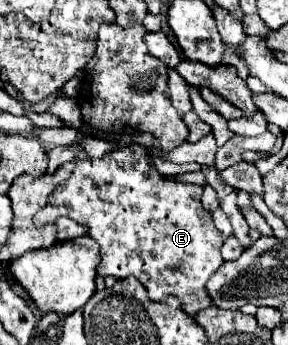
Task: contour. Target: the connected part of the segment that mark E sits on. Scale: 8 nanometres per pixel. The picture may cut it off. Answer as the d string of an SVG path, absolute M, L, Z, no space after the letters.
M131 144L117 148L101 158L77 160L73 174L55 188L47 206L41 208L33 220L37 226L45 226L59 216L67 216L85 224L89 228L87 236L91 236L101 248L101 262L97 266L99 276L135 276L147 288L151 300L161 302L165 296L173 294L181 300L183 310L189 312L189 316L195 316L197 312L215 306L213 300L209 300L209 292L205 292L205 284L209 276L213 276L213 272L217 272L217 268L223 264L223 234L215 228L211 212L201 206L201 194L201 186L163 180L155 166L149 164L147 148Z

